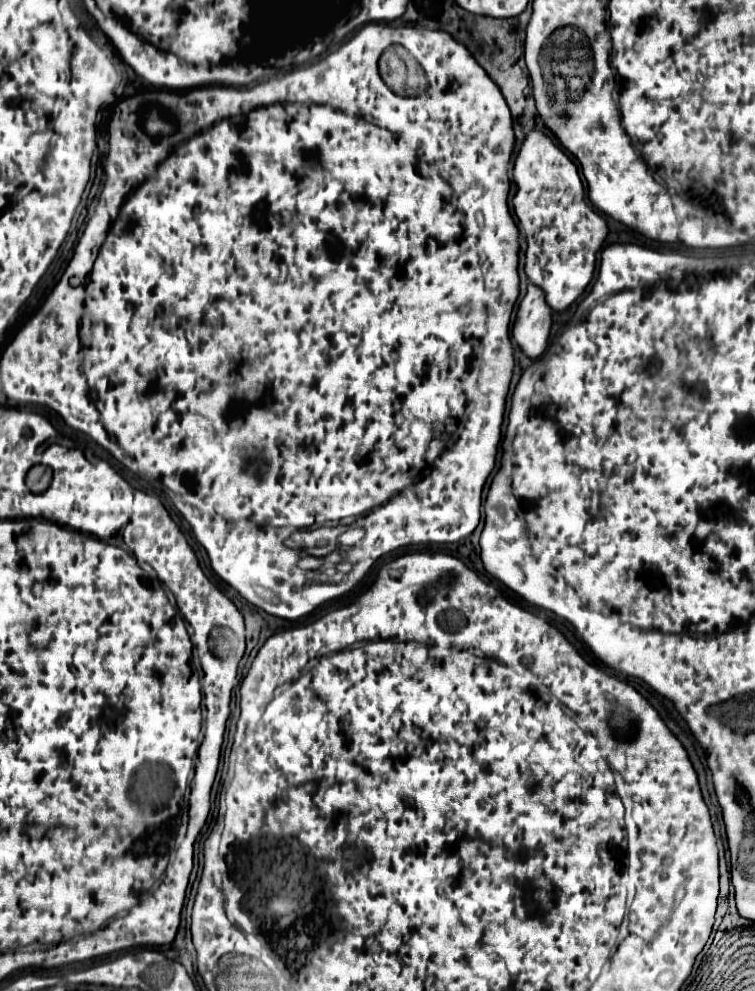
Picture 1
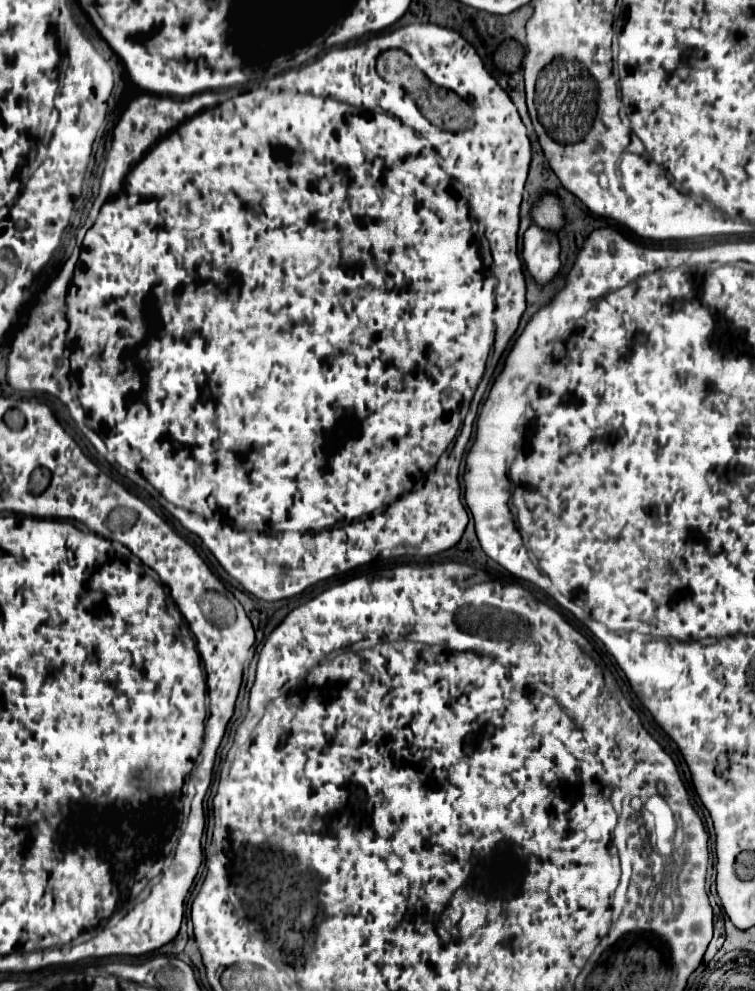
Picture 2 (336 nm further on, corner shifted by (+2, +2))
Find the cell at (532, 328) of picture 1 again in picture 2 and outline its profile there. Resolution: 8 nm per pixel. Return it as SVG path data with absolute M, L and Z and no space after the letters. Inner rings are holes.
M529 226L523 238L523 260L527 272L539 286L549 284L561 268L557 236L537 226Z

